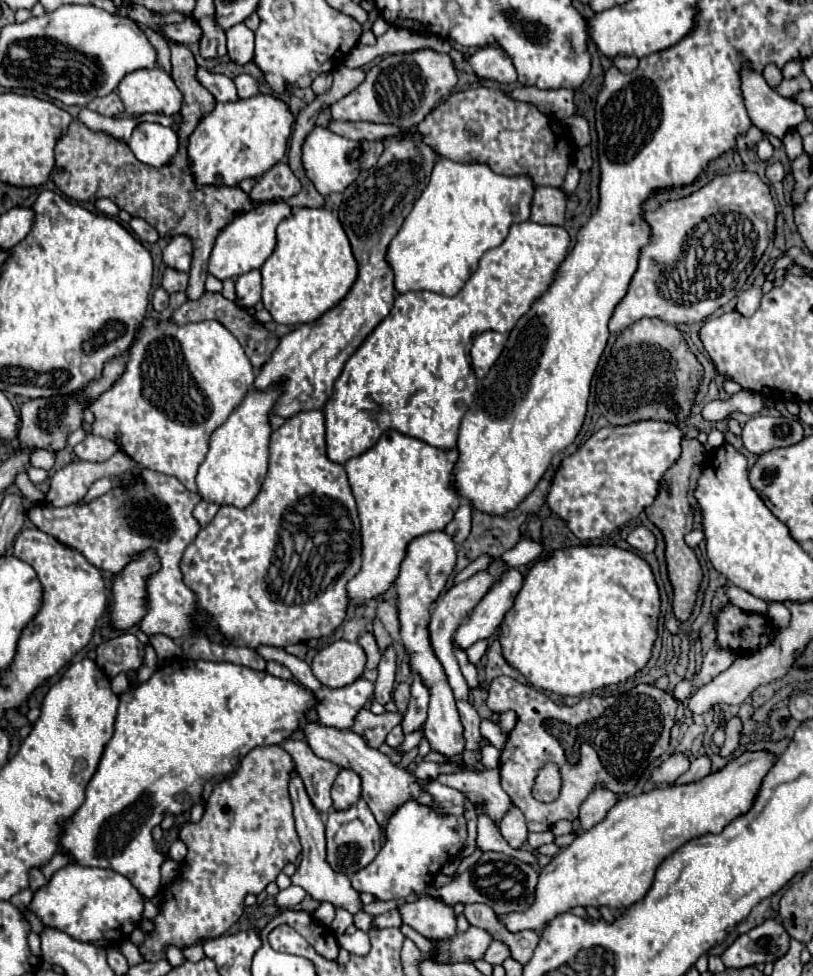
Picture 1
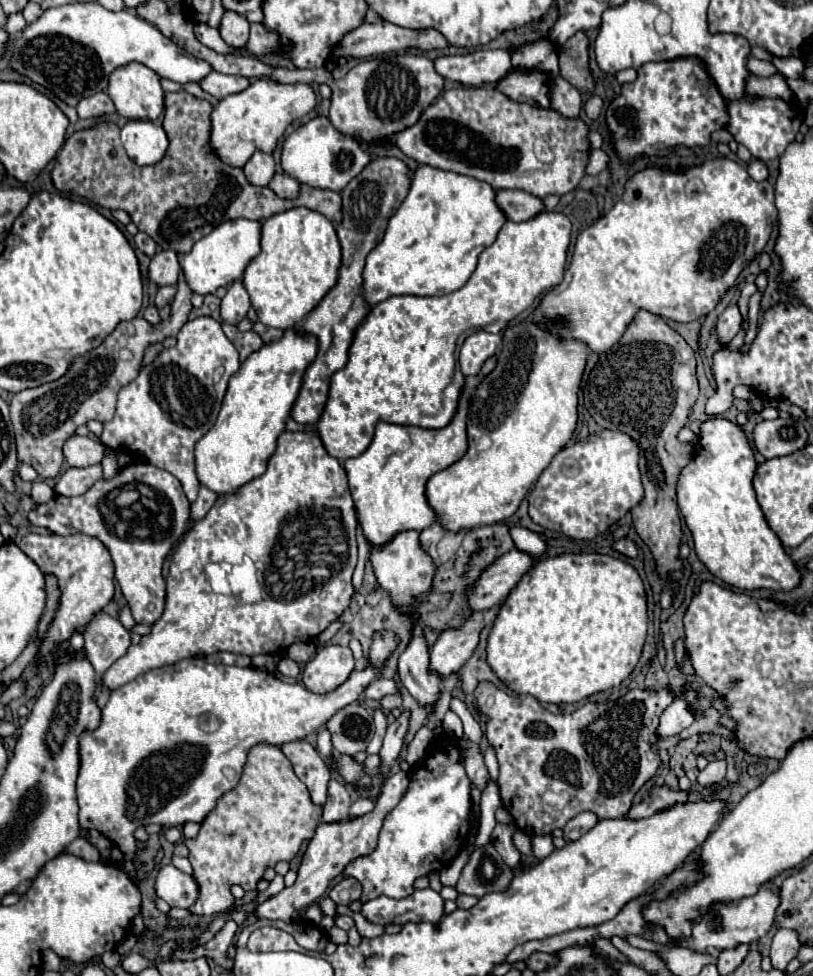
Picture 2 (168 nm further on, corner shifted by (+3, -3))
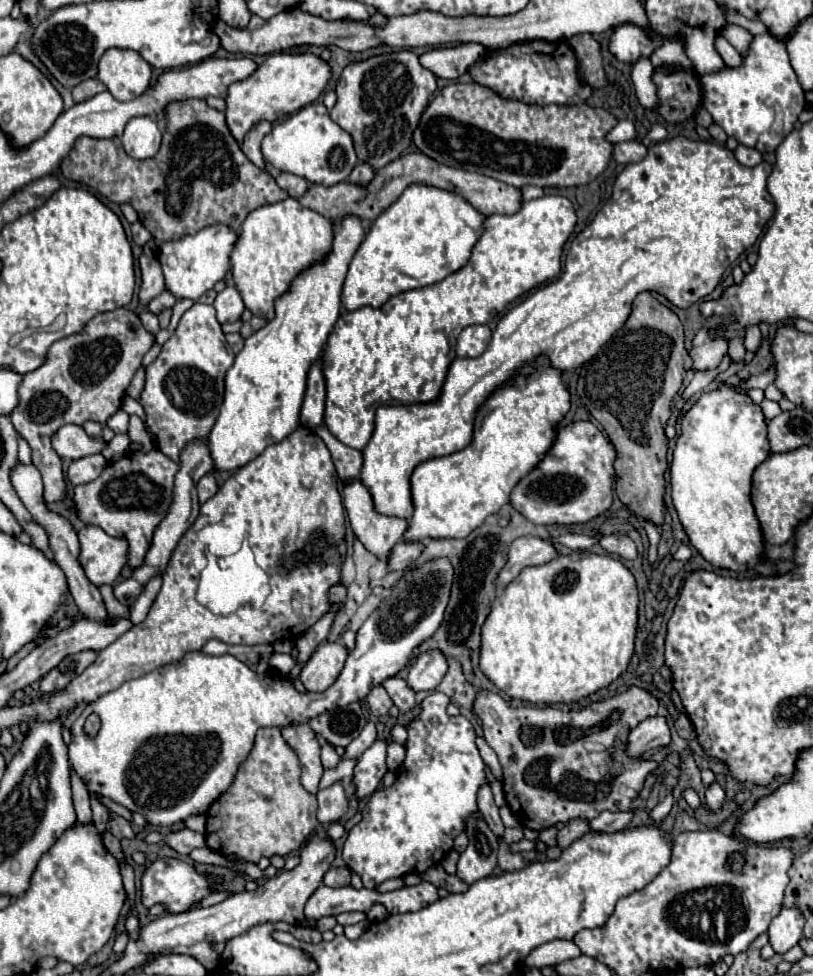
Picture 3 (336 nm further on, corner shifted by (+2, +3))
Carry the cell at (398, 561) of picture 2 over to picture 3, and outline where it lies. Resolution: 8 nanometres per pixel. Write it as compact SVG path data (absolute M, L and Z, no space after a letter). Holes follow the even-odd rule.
M355 478L355 480L347 480L343 484L343 490L341 490L341 496L343 496L343 506L345 506L345 512L347 512L347 518L351 522L351 528L355 532L355 536L365 544L365 548L369 552L373 552L379 560L387 558L387 554L391 552L391 546L395 546L401 538L403 538L403 530L407 530L407 520L403 518L397 518L397 516L385 516L385 514L379 514L373 506L373 498L371 498L371 492L367 490L367 486Z

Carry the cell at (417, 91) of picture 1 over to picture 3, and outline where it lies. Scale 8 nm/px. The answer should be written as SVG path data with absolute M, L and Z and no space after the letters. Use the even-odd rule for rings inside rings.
M399 50L349 64L337 82L337 104L331 118L351 134L357 158L375 170L399 158L411 144L419 118L435 92L435 76L419 66L417 54Z

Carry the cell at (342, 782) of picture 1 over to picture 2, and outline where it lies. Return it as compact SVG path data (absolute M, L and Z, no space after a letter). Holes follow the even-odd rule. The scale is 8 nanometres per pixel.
M338 780L328 784L328 800L324 804L324 822L342 822L348 818L352 806L352 796L346 786Z

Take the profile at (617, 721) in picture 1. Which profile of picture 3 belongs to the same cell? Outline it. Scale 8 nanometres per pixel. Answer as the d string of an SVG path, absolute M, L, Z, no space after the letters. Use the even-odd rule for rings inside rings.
M631 686L627 692L619 696L593 702L583 710L569 710L569 712L563 712L551 706L511 708L499 694L481 690L473 710L481 718L487 744L497 752L499 762L503 766L503 790L505 790L507 806L523 826L537 832L551 828L555 824L567 824L569 820L575 820L575 818L589 822L605 810L611 810L611 812L631 810L631 802L637 798L639 790L643 788L647 774L655 768L655 764L647 760L627 758L625 754L629 730L635 728L645 718L657 716L657 710L659 710L659 702L649 692L637 686ZM521 732L531 732L533 744L527 746L521 740Z

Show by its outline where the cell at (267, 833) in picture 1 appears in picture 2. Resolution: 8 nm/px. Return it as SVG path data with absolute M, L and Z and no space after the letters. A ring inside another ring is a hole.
M256 744L254 748L250 748L238 786L218 798L216 808L200 824L198 836L192 840L190 838L184 840L184 844L190 850L188 860L194 868L194 880L200 890L196 902L188 908L190 914L214 916L220 912L228 912L234 904L234 896L230 892L232 884L240 884L246 892L256 890L256 884L264 876L266 868L274 868L280 860L290 862L298 854L302 842L314 836L314 830L320 822L322 822L322 808L312 804L308 788L298 780L290 760L282 754L282 750L278 746L268 744Z

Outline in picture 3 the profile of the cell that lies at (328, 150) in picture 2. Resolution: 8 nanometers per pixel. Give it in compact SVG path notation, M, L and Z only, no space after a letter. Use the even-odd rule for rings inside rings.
M313 102L291 114L287 120L273 124L271 132L265 134L261 142L261 152L265 162L277 170L297 174L307 182L323 186L333 186L347 180L357 162L351 136L329 118L329 112L321 102Z

